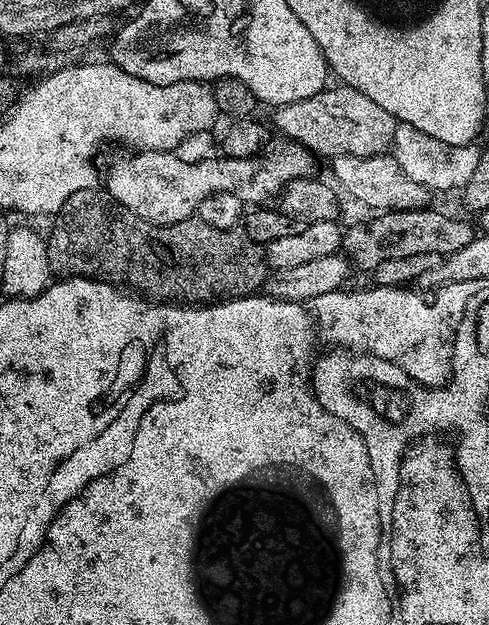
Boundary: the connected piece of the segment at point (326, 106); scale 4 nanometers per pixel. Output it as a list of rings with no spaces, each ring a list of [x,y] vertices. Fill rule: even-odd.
[[[329,86],[302,102],[281,104],[275,109],[272,120],[281,137],[295,140],[317,157],[381,155],[395,138],[398,121],[382,106],[370,102],[366,94],[347,86]]]

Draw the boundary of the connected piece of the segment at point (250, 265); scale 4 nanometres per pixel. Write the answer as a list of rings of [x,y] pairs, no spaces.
[[[91,187],[70,194],[55,213],[52,233],[46,236],[49,270],[53,277],[81,276],[87,280],[101,280],[149,302],[166,304],[237,300],[263,289],[264,279],[270,271],[265,249],[245,236],[243,231],[214,230],[214,226],[206,226],[199,218],[189,218],[177,224],[151,224],[126,210],[126,206],[113,200],[107,191],[96,191]]]

